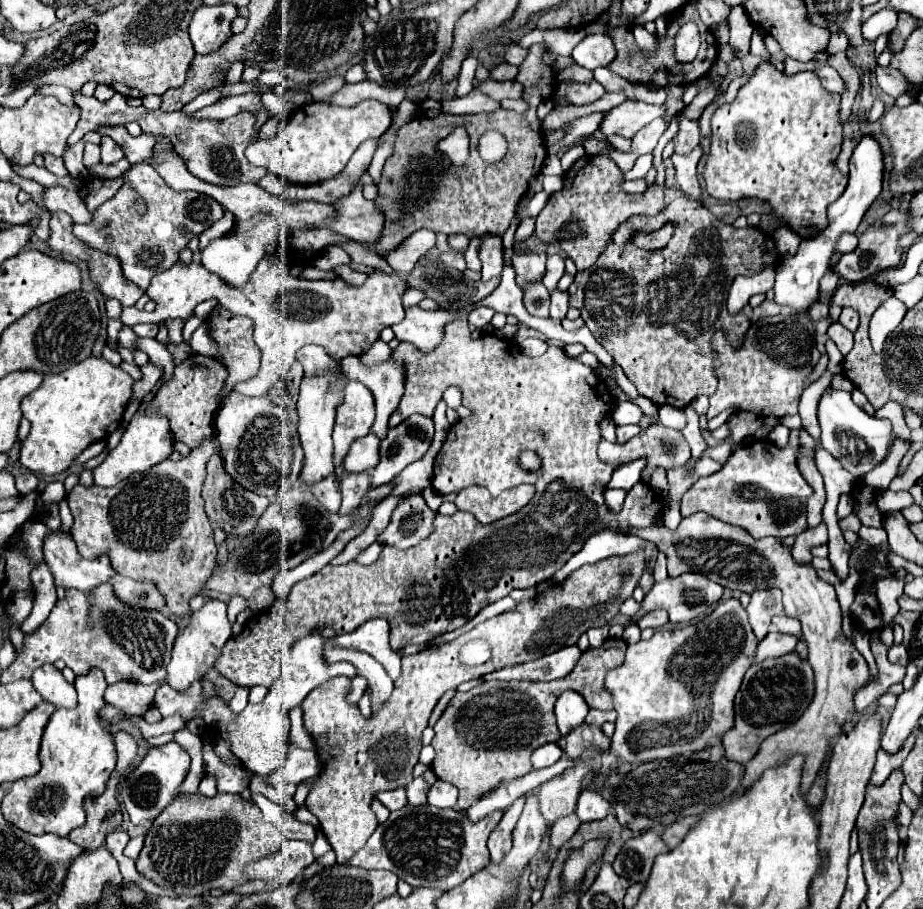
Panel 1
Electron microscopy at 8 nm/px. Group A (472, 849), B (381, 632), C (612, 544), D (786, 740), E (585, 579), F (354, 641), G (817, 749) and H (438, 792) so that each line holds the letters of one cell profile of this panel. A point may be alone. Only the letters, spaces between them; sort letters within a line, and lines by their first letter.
A
B F
C
D G
E
H

